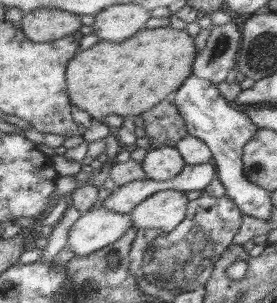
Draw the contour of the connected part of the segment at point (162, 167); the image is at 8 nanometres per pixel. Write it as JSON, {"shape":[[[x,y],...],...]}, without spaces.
{"shape":[[[162,146],[150,147],[141,164],[150,179],[166,181],[182,173],[188,163],[177,147]]]}

